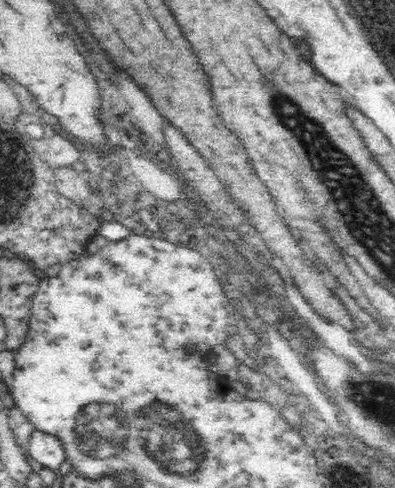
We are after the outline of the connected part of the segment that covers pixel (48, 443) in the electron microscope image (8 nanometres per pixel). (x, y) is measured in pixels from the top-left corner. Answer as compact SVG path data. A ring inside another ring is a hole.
M34 428L30 435L28 452L43 463L43 466L57 470L59 465L67 459L61 437L37 428Z

